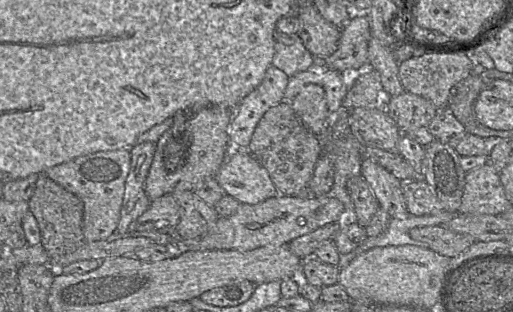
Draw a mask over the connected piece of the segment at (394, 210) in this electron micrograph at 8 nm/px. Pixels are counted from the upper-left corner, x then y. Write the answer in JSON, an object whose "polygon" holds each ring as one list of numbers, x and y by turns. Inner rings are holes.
{"polygon":[[368,158,362,159,361,175,370,185,379,206,390,218,402,219,409,214,398,178]]}

